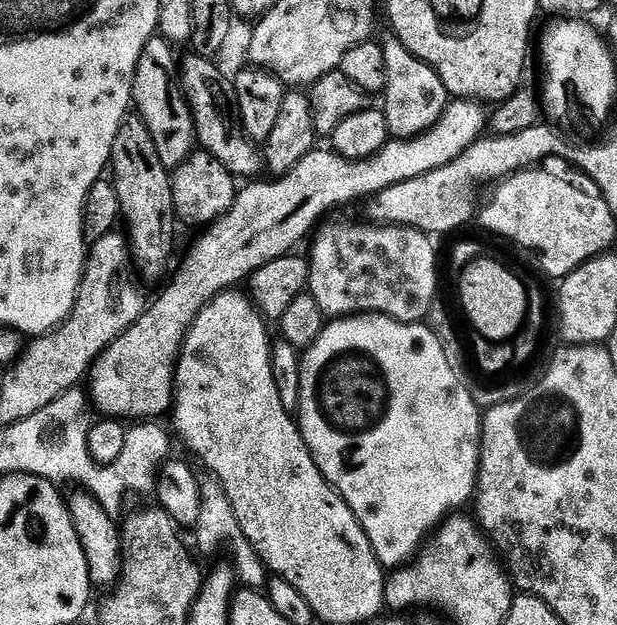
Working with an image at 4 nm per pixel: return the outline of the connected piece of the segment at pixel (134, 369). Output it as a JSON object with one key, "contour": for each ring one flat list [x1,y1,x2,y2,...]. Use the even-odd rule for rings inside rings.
{"contour":[[452,101,442,112,440,119,424,134,408,139,393,138,375,155,369,155,366,159,347,159,345,155,338,155,332,149,313,149,306,157,302,157,302,161,298,161,298,165,294,165,294,169,290,169,288,175,268,181,272,183,252,181,249,182,252,183,249,187,241,186,237,190,231,209,221,219,207,224,197,234,201,235,185,253,184,260,176,271,176,279,169,281,168,288,153,301,152,308,149,311,148,308,141,310,138,321,134,321,134,325,118,336,92,364,90,399,95,410,97,407,98,410,105,411,105,416,115,417,120,421,156,421,161,418,159,415,167,416,174,407,176,364,180,358,180,349,184,346,184,339,194,325,198,313,202,313,202,309,211,299,215,299,224,291,239,288,240,282,243,279,245,282,258,269,262,269,262,265,275,259,283,259,285,255,295,252,296,246,313,234,314,228,321,222,319,219,331,207,336,207,339,203,352,203,355,199,367,200,396,183,410,181,414,177,450,165,450,161,457,159,470,144,485,134,486,115,484,119,483,109,485,108,476,101]]}

